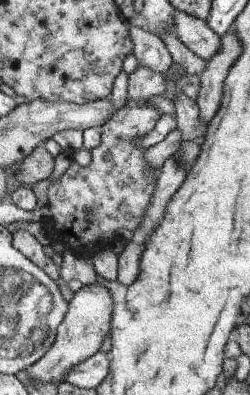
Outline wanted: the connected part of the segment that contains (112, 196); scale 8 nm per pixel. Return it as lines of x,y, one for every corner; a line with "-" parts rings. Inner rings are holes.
127,104
123,108
119,108
115,111
114,116
105,122
101,130
101,144
89,150
90,165
81,166
72,158
66,172
49,184
47,206
50,215
47,228
51,233
52,242
47,249
52,254
62,256
66,252
73,252
88,257
90,253
96,254
105,248
112,248
114,242
119,240
119,229
136,232
138,226
142,226
142,216
146,214
146,208
150,206
150,198
154,198
156,186
153,179
157,177
157,172
144,159
144,151
134,149
134,144
156,128
160,116
158,110
152,106
-
55,243
61,244
64,250
58,252
54,248

